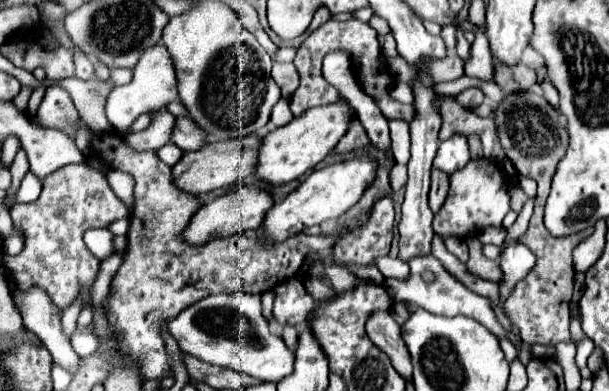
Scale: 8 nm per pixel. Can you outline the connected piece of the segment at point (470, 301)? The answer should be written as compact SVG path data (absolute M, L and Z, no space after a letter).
M422 256L418 260L410 260L410 276L406 280L398 280L398 278L386 278L384 280L384 288L388 292L388 296L394 302L406 302L412 306L418 306L430 314L438 314L438 316L468 316L474 318L476 322L484 324L492 334L496 336L504 336L502 326L498 324L492 308L490 308L490 300L484 296L474 294L472 290L468 290L462 282L458 282L442 264L438 258L430 256Z

